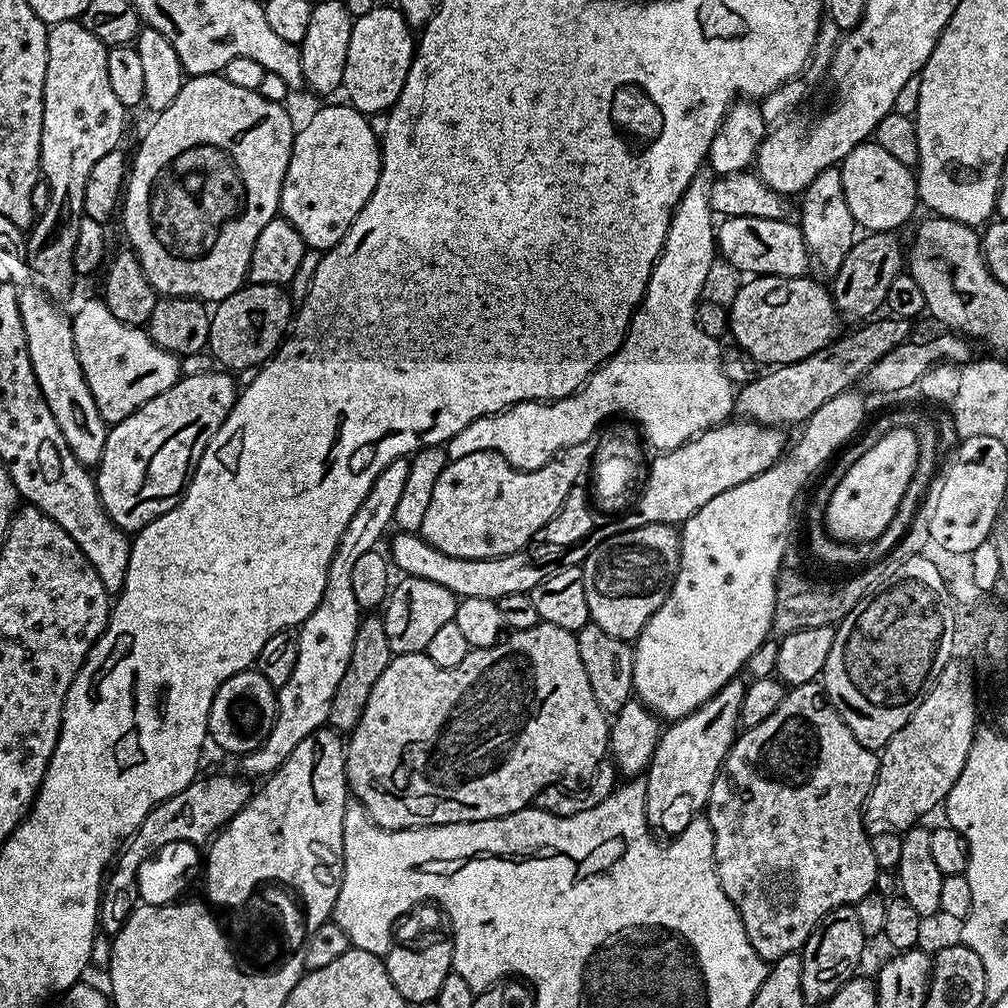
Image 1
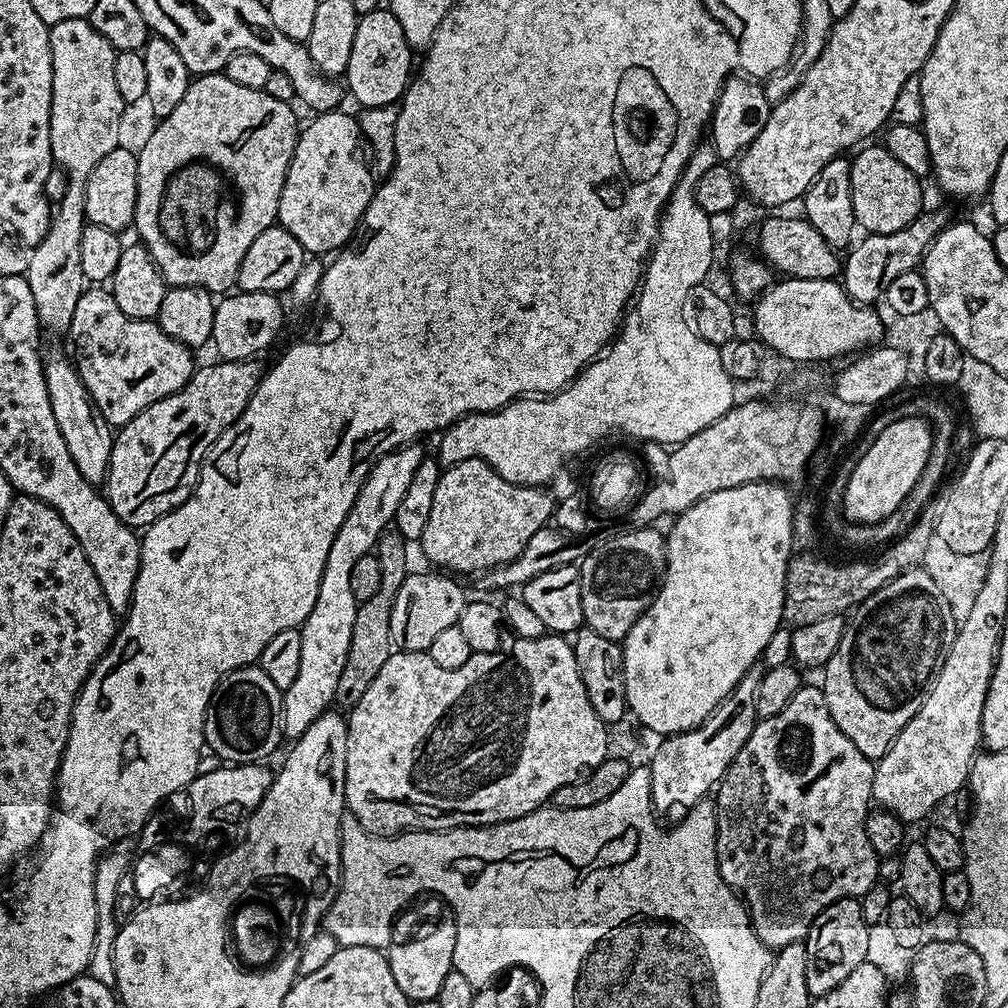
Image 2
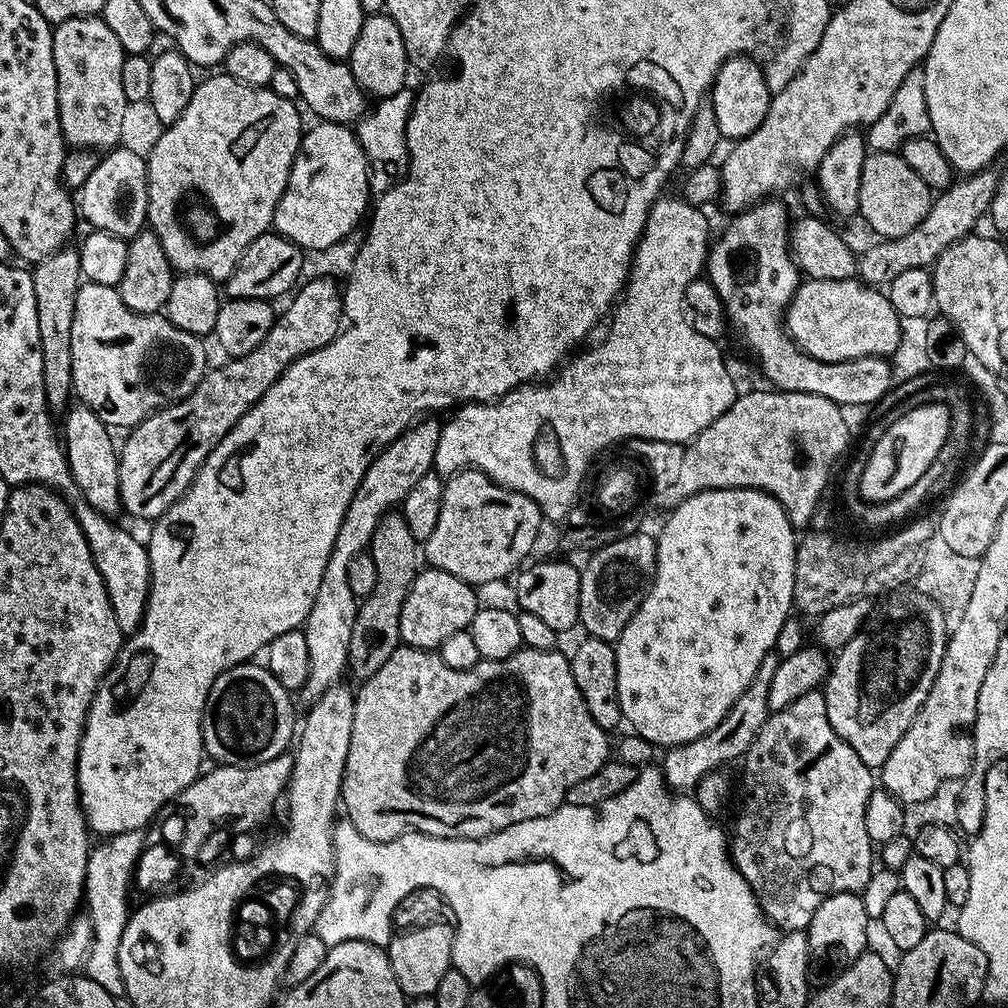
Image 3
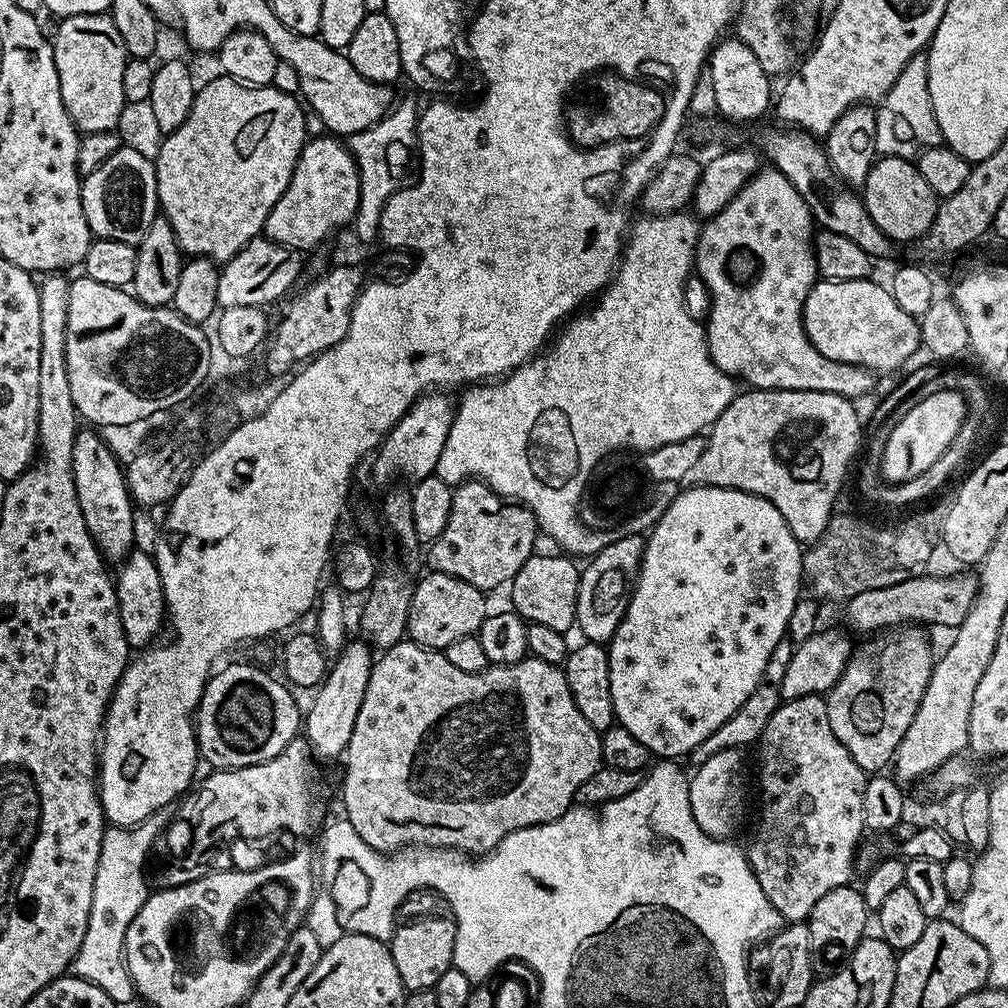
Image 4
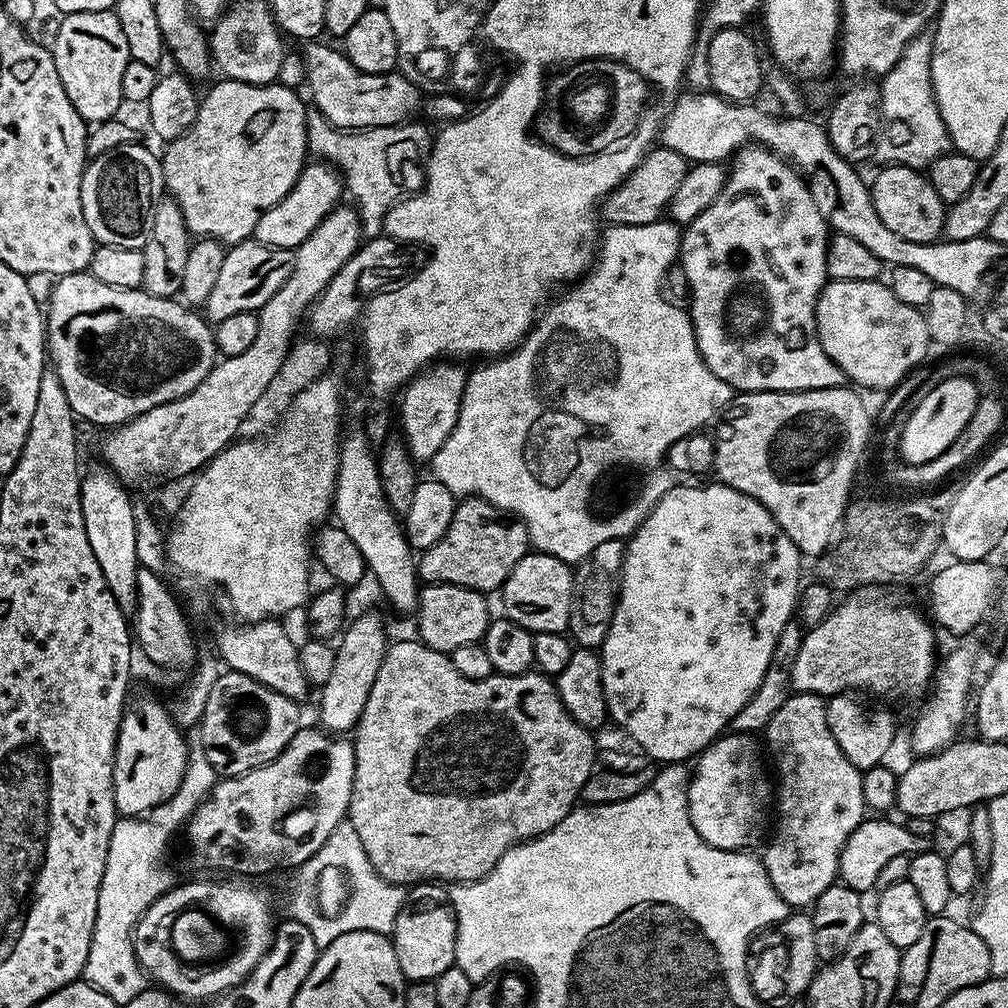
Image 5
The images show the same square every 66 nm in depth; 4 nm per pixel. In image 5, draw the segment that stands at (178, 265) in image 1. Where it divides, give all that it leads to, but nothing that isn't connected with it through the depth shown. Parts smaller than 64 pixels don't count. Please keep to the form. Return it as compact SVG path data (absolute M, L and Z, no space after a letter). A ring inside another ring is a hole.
M220 78L220 81L209 90L203 93L200 100L200 109L194 118L194 126L186 130L177 140L171 141L168 148L162 152L162 163L164 166L164 187L167 195L173 196L182 210L182 218L186 222L189 233L196 238L207 238L210 240L219 240L225 246L241 244L242 241L249 239L255 233L258 226L258 218L266 214L270 206L274 206L294 186L294 182L300 177L300 171L304 168L306 157L309 155L307 134L306 134L306 104L300 101L301 93L294 88L288 88L286 85L273 82L271 84L247 84L227 78Z

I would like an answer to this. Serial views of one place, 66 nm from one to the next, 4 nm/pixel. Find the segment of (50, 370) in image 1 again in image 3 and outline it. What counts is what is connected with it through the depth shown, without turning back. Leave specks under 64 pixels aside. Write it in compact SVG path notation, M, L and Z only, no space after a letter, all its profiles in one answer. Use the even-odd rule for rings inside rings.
M82 403L69 407L68 411L63 413L62 420L62 447L68 458L70 474L80 491L80 499L94 506L94 510L98 510L104 516L119 517L122 512L118 486L120 458L117 441L112 441L113 433L108 425L102 422L102 418L94 414L94 410L90 410Z

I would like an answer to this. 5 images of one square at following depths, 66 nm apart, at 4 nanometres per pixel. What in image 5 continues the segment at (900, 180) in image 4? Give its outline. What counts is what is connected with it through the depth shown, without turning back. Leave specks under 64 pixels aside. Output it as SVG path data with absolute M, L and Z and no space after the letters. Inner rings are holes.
M889 164L881 169L870 180L872 201L874 210L878 210L878 218L882 218L882 222L890 230L894 230L894 234L910 242L935 244L941 239L944 230L946 205L942 198L938 198L938 190L934 190L932 181L927 175L915 168L907 168L904 164Z

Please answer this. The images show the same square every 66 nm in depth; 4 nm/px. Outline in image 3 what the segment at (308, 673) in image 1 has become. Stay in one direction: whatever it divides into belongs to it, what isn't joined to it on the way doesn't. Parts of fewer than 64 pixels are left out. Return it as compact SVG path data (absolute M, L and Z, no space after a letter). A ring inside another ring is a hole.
M424 418L407 428L394 442L390 442L374 458L374 462L364 471L362 482L358 482L358 490L354 498L350 498L350 506L346 506L346 514L342 518L342 526L338 526L338 538L334 538L334 546L330 550L330 558L326 562L326 574L322 574L322 586L318 586L318 594L314 597L314 606L308 619L302 625L306 634L306 646L310 646L310 674L306 678L298 696L305 702L319 698L328 688L341 683L348 667L348 647L350 646L350 630L354 630L354 618L358 597L350 590L350 562L367 549L374 534L374 526L382 517L397 506L403 505L406 494L434 468L434 450L438 450L441 421L436 418Z

